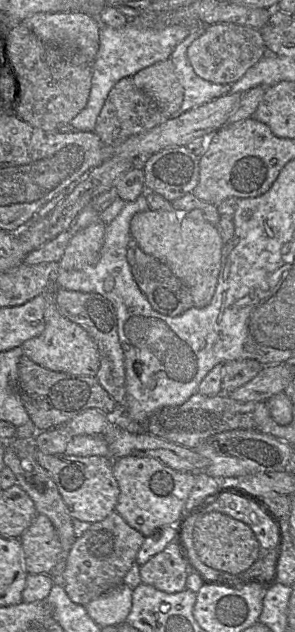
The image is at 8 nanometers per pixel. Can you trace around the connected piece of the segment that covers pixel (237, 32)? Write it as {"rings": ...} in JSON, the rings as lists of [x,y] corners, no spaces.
{"rings":[[[215,23],[206,26],[204,33],[187,49],[194,72],[202,79],[217,84],[232,85],[270,52],[259,30],[235,23]]]}

